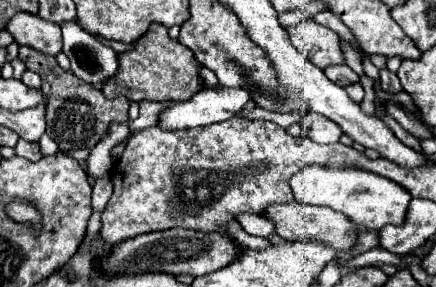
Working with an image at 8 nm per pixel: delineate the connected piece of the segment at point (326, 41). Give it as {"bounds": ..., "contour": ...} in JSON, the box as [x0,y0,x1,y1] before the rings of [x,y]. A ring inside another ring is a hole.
{"bounds":[288,16,346,70],"contour":[[[306,16],[296,26],[290,26],[288,38],[292,40],[292,46],[302,56],[308,56],[308,60],[312,60],[312,64],[316,64],[320,70],[336,64],[346,64],[336,32],[316,24],[312,16]]]}

